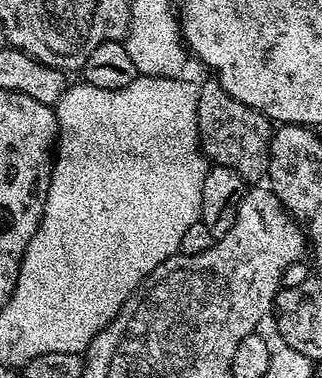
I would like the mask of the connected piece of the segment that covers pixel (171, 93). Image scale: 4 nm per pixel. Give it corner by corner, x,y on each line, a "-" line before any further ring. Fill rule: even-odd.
137,75
134,82
125,88
99,88
83,82
65,87
62,98
54,105
58,143
54,148
52,177
46,194
46,206
40,219
38,230
34,230
34,238
24,251
20,269
16,275
16,324
25,330
40,330
40,353
44,348
65,348
66,351
83,353
90,341
122,310
122,306
135,293
136,287
145,280
154,269
162,266
162,262
180,251
182,234
190,230
201,219
203,180
210,167
200,147
200,135
196,129
196,111
198,110
198,94
200,84
197,81
176,79
174,77
152,77

